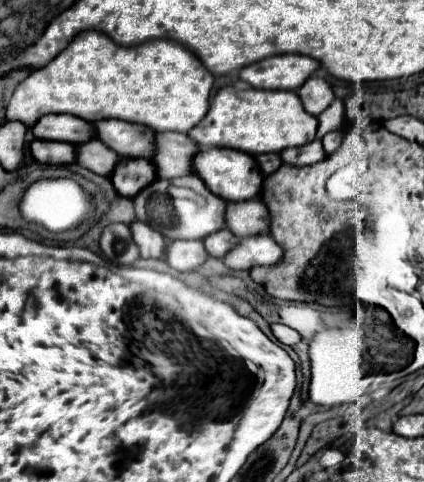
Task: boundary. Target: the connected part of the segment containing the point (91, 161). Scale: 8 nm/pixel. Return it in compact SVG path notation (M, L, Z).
M93 139L91 143L83 143L83 147L77 147L77 155L79 155L79 165L105 177L109 177L115 165L119 163L119 155L115 155L115 151L111 151L99 139Z

